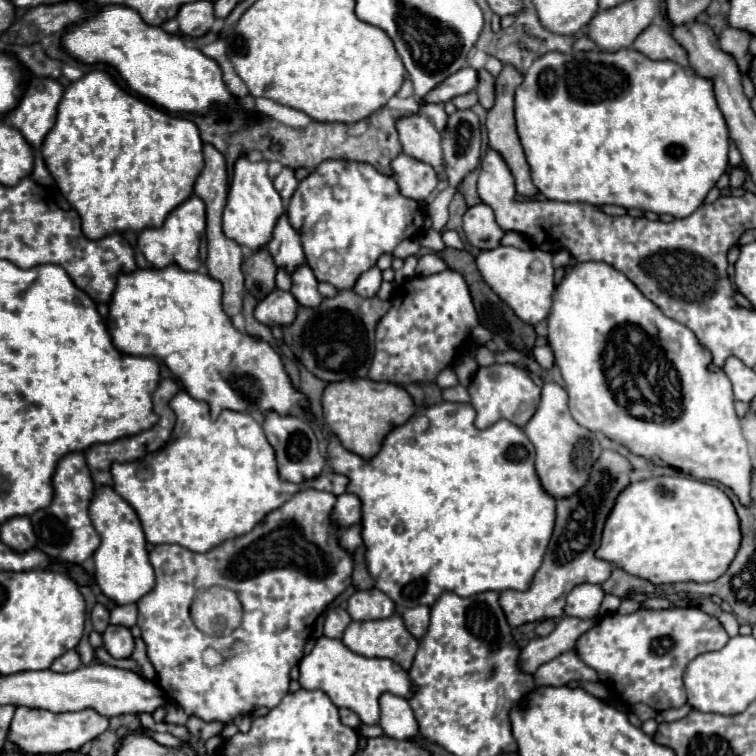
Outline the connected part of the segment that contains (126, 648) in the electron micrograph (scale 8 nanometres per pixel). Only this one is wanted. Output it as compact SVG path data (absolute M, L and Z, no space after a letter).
M108 626L102 634L104 648L110 652L112 658L130 658L134 650L134 638L128 628L124 626Z

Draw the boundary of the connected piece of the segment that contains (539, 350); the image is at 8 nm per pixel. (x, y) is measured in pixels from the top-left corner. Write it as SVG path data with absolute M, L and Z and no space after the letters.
M536 346L534 348L534 358L536 362L544 368L544 370L550 370L554 366L554 354L550 350L550 346Z

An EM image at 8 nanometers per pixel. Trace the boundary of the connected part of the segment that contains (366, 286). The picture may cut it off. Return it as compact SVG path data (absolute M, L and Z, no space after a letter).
M374 266L358 278L358 282L354 286L354 292L360 294L362 298L372 298L372 296L378 294L380 284L382 284L382 272L380 272L380 268Z

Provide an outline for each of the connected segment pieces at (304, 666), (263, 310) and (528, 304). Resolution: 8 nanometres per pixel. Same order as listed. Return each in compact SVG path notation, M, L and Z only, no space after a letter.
M318 638L314 650L302 658L300 662L300 686L306 690L322 690L330 696L330 700L338 708L350 708L354 710L362 724L378 724L380 720L380 708L378 708L378 698L384 692L402 696L402 698L412 698L412 682L408 672L384 658L364 658L348 650L342 640L332 640L332 638Z
M274 290L258 304L254 316L260 324L266 324L270 328L272 326L290 326L296 318L296 310L298 310L298 302L294 300L290 292Z
M500 246L492 252L478 252L476 264L484 276L484 282L514 310L522 322L534 326L548 316L554 288L554 266L550 252L540 248L518 250L514 246Z

